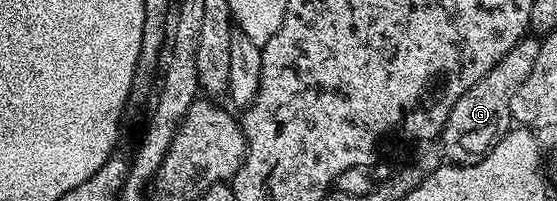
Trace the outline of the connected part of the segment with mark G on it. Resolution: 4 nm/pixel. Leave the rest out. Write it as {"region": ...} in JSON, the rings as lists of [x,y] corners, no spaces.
{"region":[[[528,35],[512,47],[506,55],[493,66],[457,103],[453,103],[453,111],[449,111],[449,119],[441,134],[443,156],[448,162],[457,165],[471,165],[479,161],[500,139],[511,132],[511,104],[513,95],[517,95],[517,87],[525,83],[529,71],[533,71],[533,63],[537,63],[537,54],[541,52],[541,40],[538,36]]]}

